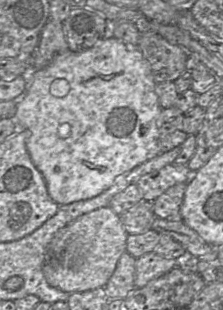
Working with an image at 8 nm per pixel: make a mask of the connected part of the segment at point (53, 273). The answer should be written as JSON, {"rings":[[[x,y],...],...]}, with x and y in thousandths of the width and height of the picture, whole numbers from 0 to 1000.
{"rings":[[[489,665],[345,700],[260,742],[220,784],[215,832],[193,858],[211,910],[309,948],[466,926],[565,810],[570,761],[538,694]]]}

